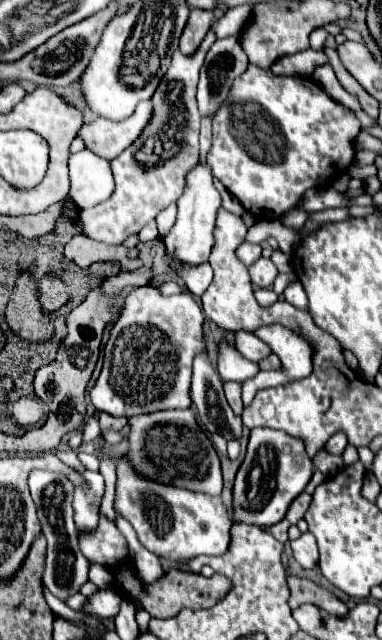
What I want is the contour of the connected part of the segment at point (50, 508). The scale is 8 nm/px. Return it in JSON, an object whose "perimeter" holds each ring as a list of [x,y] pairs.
{"perimeter":[[[33,470],[29,474],[29,490],[37,506],[37,514],[43,526],[43,536],[47,538],[47,560],[45,560],[43,584],[53,596],[57,596],[61,602],[67,602],[67,598],[77,594],[79,588],[89,580],[89,562],[81,554],[75,538],[73,484],[59,472]]]}

